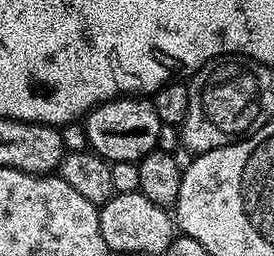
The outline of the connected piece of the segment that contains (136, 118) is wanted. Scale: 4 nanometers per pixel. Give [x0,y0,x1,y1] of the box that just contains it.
[83,96,162,162]

